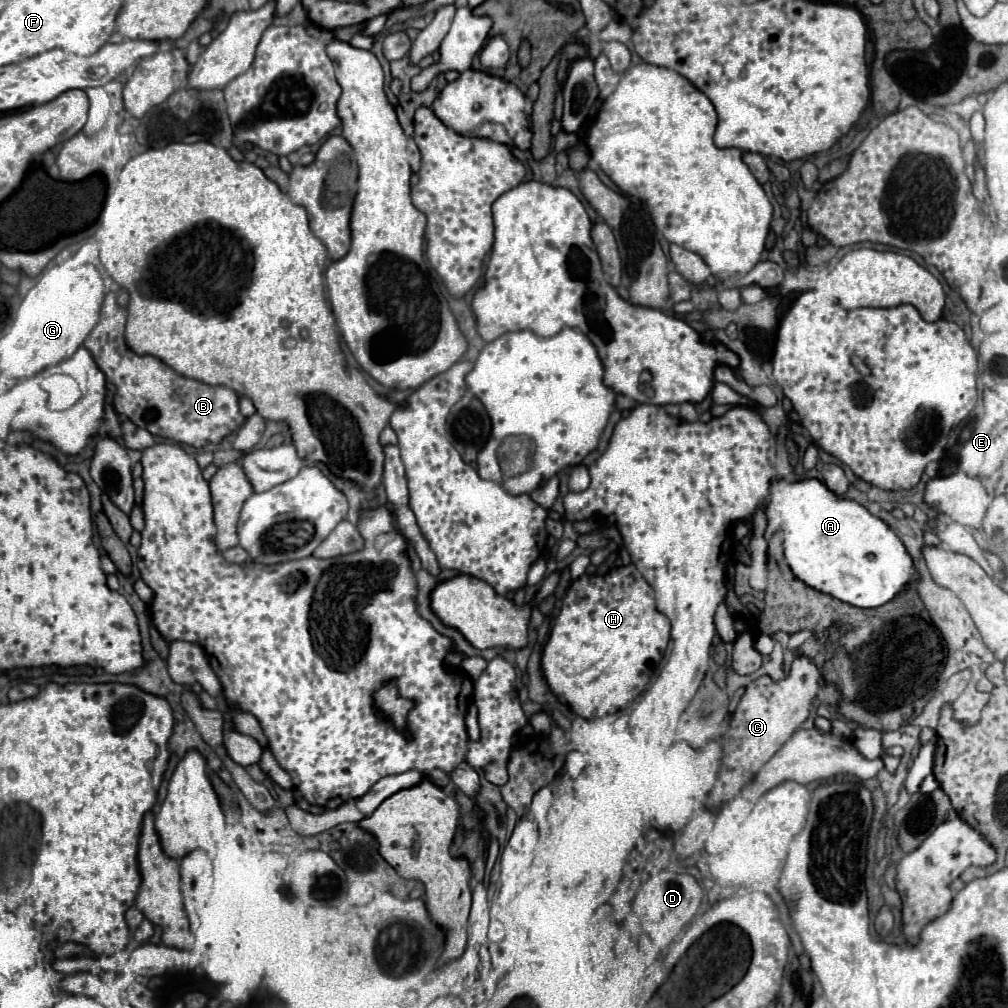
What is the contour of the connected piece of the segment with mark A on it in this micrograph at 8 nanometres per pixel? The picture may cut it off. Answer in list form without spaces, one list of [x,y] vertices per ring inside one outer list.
[[[804,478],[784,486],[774,486],[770,490],[770,500],[766,504],[768,520],[778,520],[780,530],[784,532],[784,556],[792,568],[792,572],[806,582],[810,588],[824,592],[840,602],[848,602],[858,608],[878,608],[890,602],[896,594],[906,590],[906,586],[914,580],[918,582],[918,570],[910,554],[906,552],[902,540],[896,532],[886,526],[880,518],[872,516],[864,506],[854,500],[840,498],[830,492],[820,480]]]

